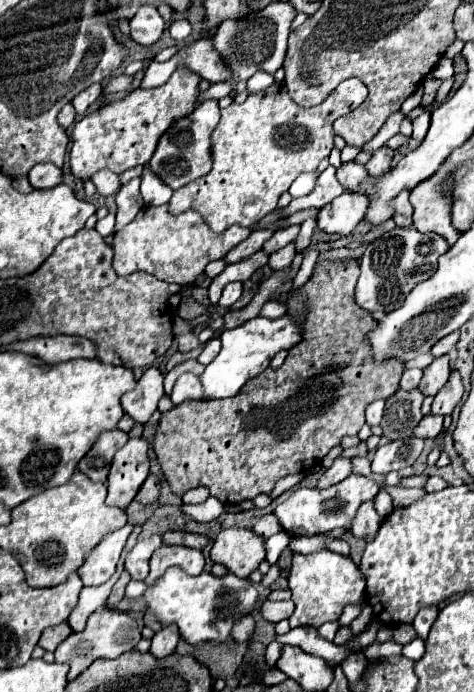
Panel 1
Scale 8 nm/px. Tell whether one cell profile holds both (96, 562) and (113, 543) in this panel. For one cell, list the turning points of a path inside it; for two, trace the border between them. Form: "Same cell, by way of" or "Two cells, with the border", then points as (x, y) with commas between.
Same cell, by way of (106, 554)

